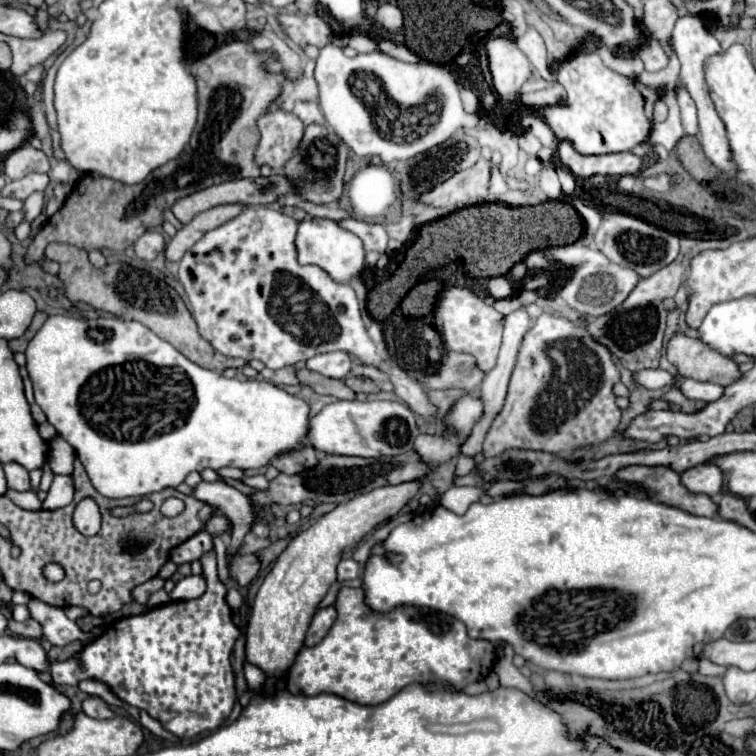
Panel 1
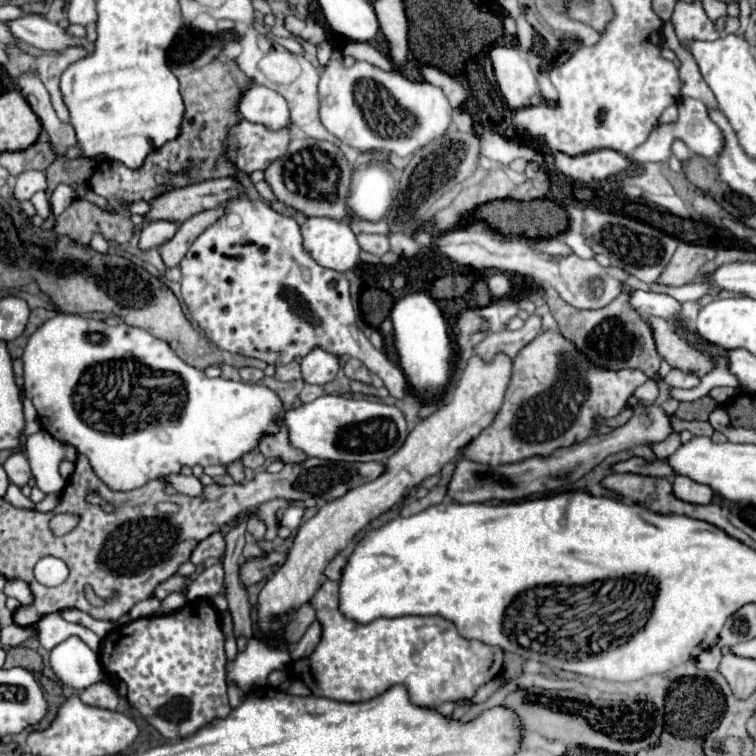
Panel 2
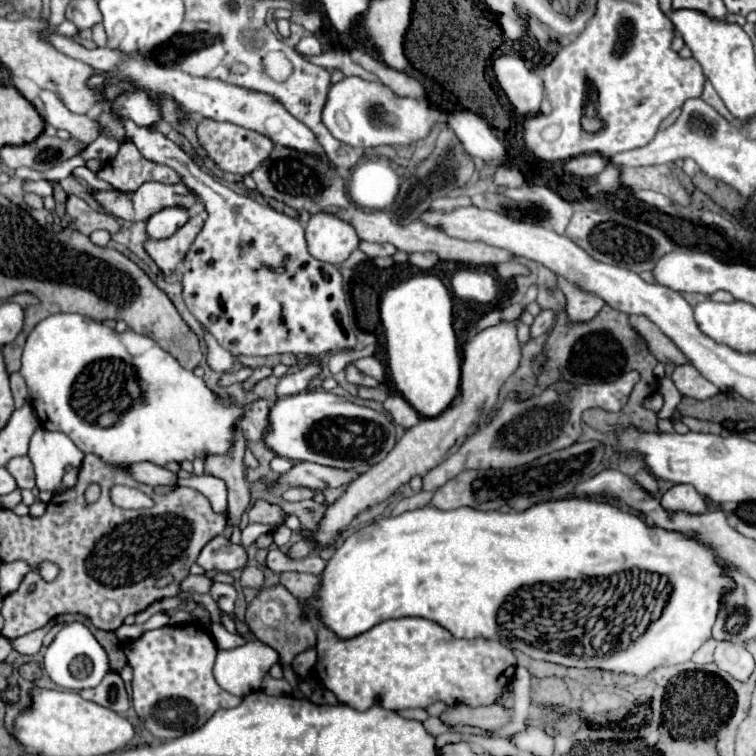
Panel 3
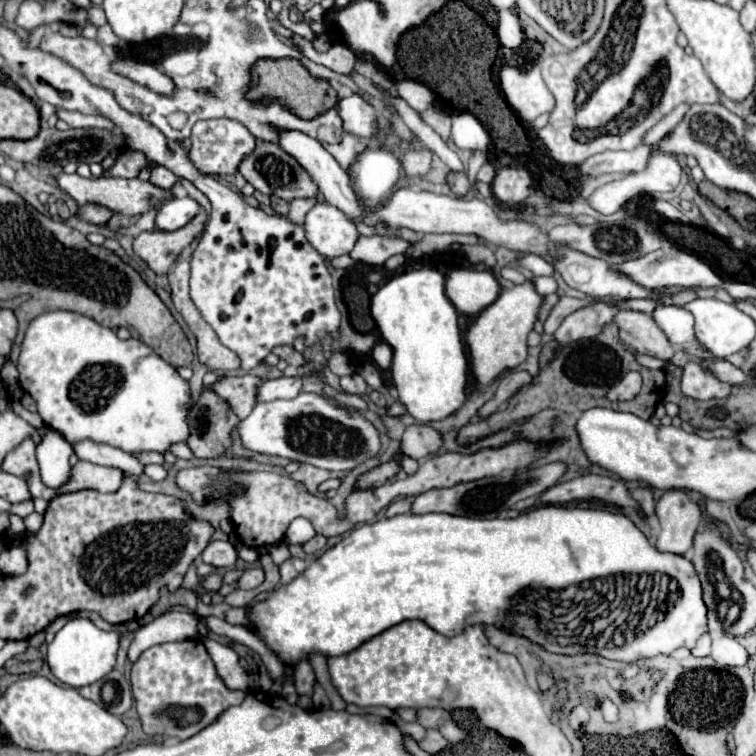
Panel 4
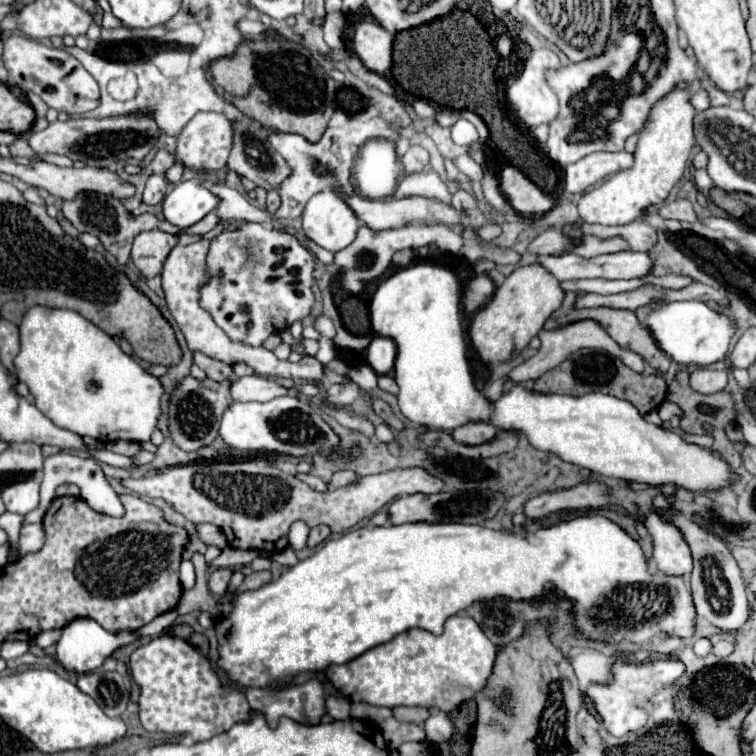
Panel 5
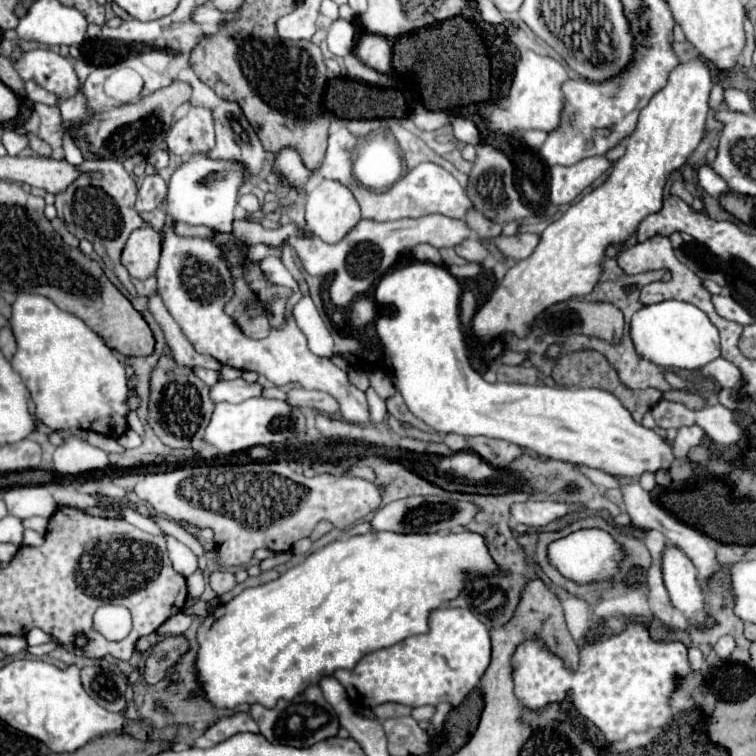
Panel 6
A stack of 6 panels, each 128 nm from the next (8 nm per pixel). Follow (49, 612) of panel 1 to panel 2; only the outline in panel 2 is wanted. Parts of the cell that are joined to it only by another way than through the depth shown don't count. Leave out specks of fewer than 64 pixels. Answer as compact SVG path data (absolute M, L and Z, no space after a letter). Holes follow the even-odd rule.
M6 580L4 594L10 598L16 598L20 604L32 604L32 594L24 580ZM58 612L46 614L40 622L36 622L36 626L40 628L38 640L46 650L52 650L56 644L64 642L68 636L80 636L90 648L100 648L100 644L102 644L102 638L98 638L92 630L88 630L80 624L66 622Z

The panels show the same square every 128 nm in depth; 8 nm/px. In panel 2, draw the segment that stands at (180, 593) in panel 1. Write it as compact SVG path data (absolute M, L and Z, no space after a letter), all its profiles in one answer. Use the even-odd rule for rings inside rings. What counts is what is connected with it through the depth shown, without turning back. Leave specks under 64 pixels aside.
M212 566L202 570L186 588L186 598L194 600L212 600L216 594L224 594L224 570L222 566Z

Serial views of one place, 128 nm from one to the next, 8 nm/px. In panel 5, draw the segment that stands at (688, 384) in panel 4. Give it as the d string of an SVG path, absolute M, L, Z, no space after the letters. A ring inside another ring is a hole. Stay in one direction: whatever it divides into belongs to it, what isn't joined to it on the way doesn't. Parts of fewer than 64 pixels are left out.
M694 368L690 372L690 386L700 394L716 394L724 390L728 374L724 370L710 370L710 368Z

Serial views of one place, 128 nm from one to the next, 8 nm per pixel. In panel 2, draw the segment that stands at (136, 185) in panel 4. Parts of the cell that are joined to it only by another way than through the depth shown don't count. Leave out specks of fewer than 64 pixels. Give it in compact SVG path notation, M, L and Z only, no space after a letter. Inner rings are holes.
M216 178L184 188L174 188L148 202L150 210L144 214L144 220L172 220L182 224L198 212L226 204L228 198L236 198L240 192L242 186L234 178Z

